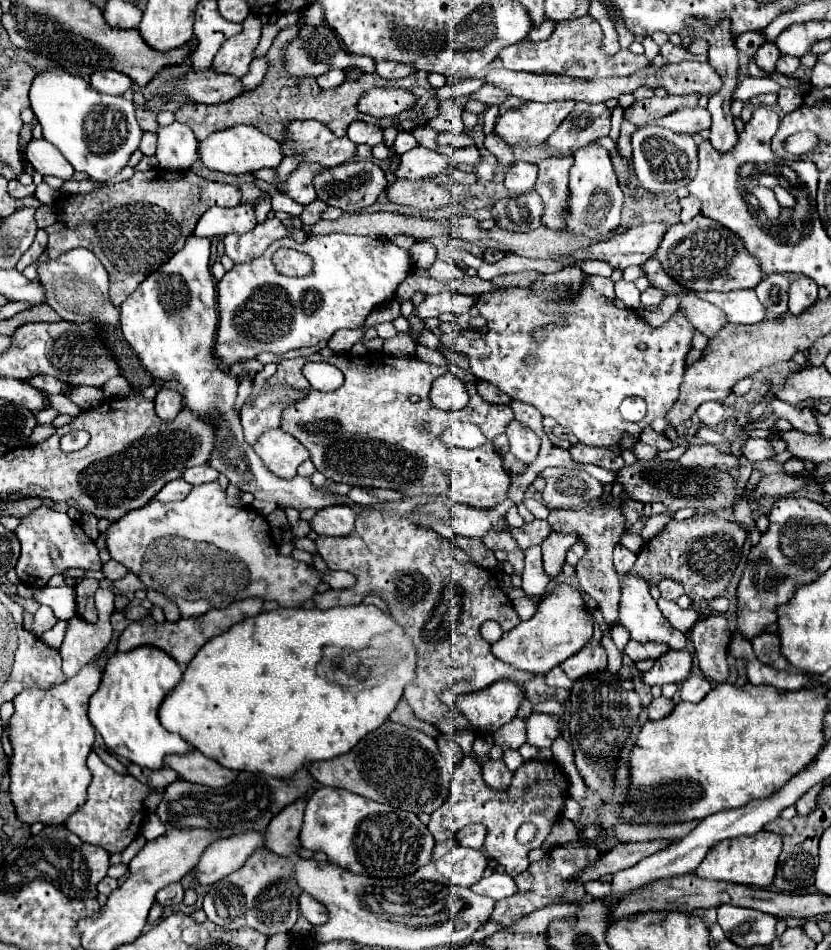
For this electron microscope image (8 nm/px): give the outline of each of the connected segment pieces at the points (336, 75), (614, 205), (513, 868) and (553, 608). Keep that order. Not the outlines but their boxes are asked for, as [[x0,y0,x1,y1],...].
[[317,70,345,88],[567,144,623,236],[427,756,567,876],[491,582,593,676]]

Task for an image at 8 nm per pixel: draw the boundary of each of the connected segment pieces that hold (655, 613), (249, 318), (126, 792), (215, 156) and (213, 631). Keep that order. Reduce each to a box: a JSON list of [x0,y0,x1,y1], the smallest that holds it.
[[619,576,687,650],[215,234,411,366],[65,752,159,854],[199,126,283,174],[117,598,263,670]]

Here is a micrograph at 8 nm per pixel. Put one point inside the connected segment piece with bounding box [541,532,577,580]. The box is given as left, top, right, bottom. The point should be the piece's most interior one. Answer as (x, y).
(554, 548)

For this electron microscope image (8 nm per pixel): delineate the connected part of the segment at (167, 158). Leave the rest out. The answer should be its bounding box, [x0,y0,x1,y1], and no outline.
[157,122,199,172]

